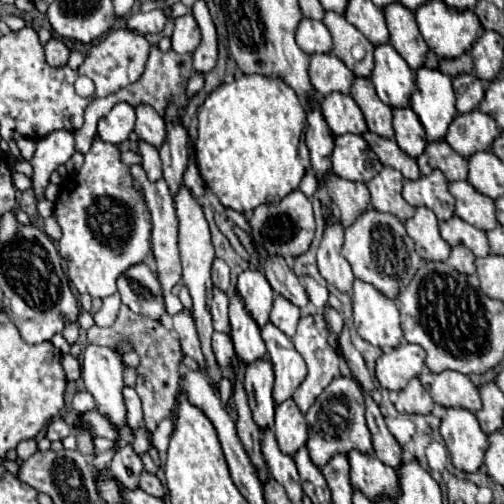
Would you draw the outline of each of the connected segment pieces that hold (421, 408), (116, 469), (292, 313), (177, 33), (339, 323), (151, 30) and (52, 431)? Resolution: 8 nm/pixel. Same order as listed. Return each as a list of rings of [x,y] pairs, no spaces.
[[[411,378],[409,384],[397,392],[397,400],[395,400],[395,408],[401,414],[429,414],[433,408],[433,398],[429,396],[429,392],[425,392],[425,388],[421,386],[421,382],[417,378]]]
[[[131,444],[119,448],[109,464],[109,472],[121,480],[127,488],[137,488],[137,476],[143,470],[143,462],[139,458],[139,454],[133,450]]]
[[[275,296],[273,308],[271,308],[271,322],[285,334],[285,336],[293,336],[297,322],[299,322],[299,314],[301,310],[297,306],[293,306],[289,300],[285,300],[283,296]]]
[[[185,14],[175,20],[175,30],[173,30],[173,50],[177,54],[191,54],[195,52],[197,44],[201,42],[201,32],[197,28],[197,22],[191,14]]]
[[[329,306],[323,310],[323,316],[325,316],[325,320],[329,322],[331,330],[333,330],[335,334],[341,334],[341,330],[343,330],[343,324],[345,324],[345,322],[343,322],[343,316],[341,316],[339,312],[335,312],[333,308],[329,308]]]
[[[163,10],[135,12],[127,20],[127,28],[135,28],[135,30],[145,32],[145,34],[161,34],[161,30],[165,28],[165,22],[167,22],[167,16],[163,14]]]
[[[55,418],[49,428],[47,428],[47,438],[53,442],[53,440],[63,440],[65,436],[71,434],[71,428],[61,420],[61,418]]]

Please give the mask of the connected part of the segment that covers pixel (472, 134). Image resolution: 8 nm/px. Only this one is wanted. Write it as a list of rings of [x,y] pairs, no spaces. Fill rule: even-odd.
[[[471,110],[453,118],[445,134],[445,140],[455,152],[469,158],[473,152],[487,150],[499,134],[501,130],[489,114],[481,110]]]

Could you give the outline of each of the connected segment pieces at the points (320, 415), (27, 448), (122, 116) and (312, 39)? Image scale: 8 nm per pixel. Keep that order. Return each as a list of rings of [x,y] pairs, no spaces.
[[[347,376],[335,378],[307,410],[305,420],[309,424],[307,450],[313,464],[317,464],[317,468],[323,468],[337,454],[349,454],[351,450],[357,450],[361,454],[373,452],[371,432],[365,422],[365,398],[355,378],[347,378]]]
[[[23,440],[19,446],[17,446],[17,454],[19,454],[19,458],[29,458],[29,456],[33,456],[37,452],[37,442],[35,440]]]
[[[119,102],[111,108],[107,116],[99,120],[97,132],[103,142],[109,144],[121,144],[129,138],[135,126],[135,108],[129,106],[127,102]]]
[[[303,18],[297,26],[297,44],[305,54],[329,52],[331,50],[331,34],[321,20]]]

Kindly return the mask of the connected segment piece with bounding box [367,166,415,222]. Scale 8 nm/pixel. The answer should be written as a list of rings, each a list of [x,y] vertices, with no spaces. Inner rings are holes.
[[[383,166],[383,170],[367,182],[367,188],[371,192],[371,206],[379,212],[389,212],[397,216],[401,222],[405,222],[409,216],[413,216],[415,208],[405,202],[401,196],[401,184],[403,176],[395,168]]]

